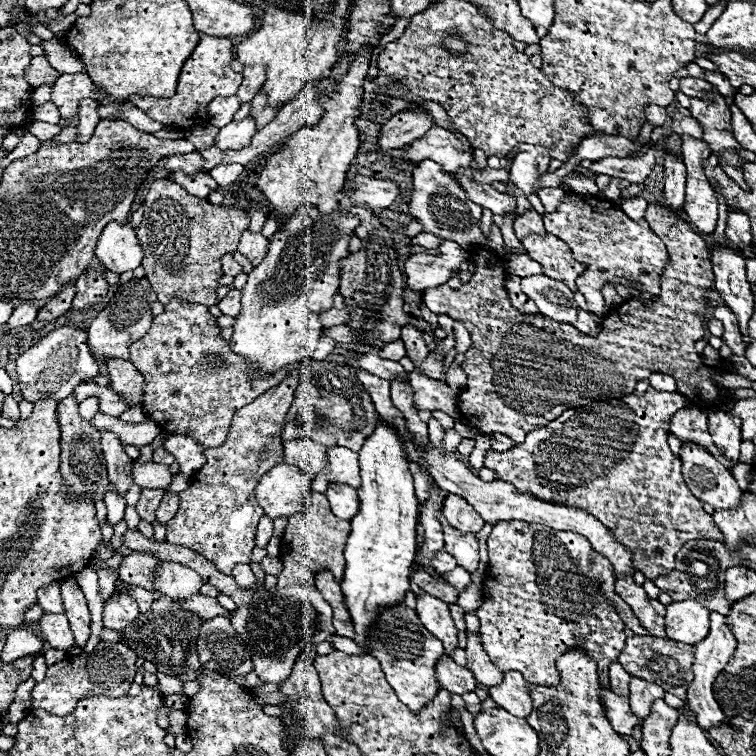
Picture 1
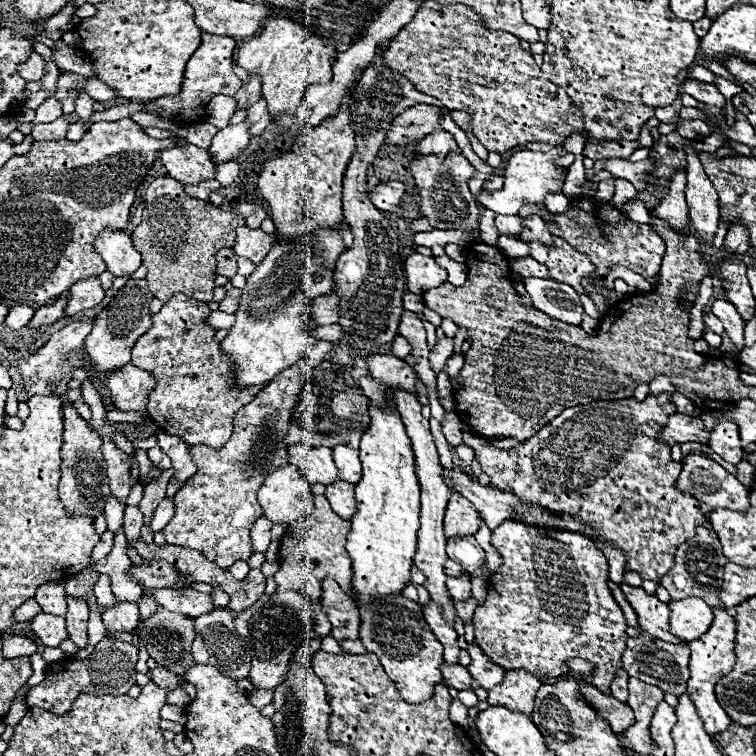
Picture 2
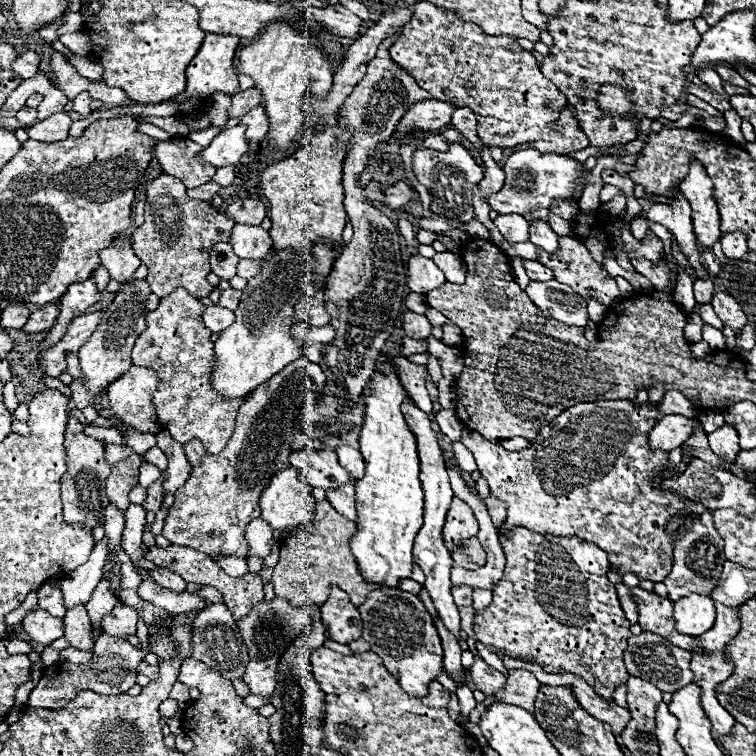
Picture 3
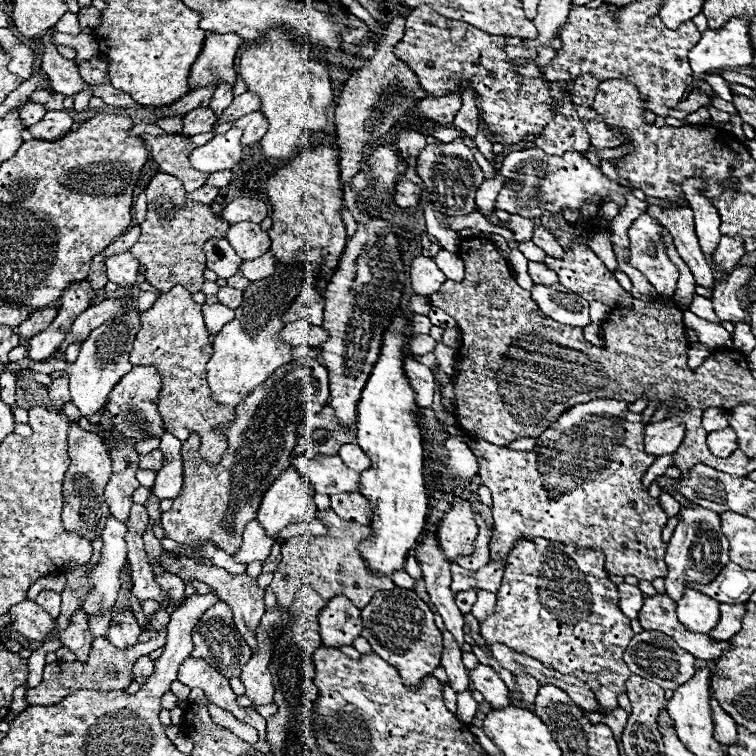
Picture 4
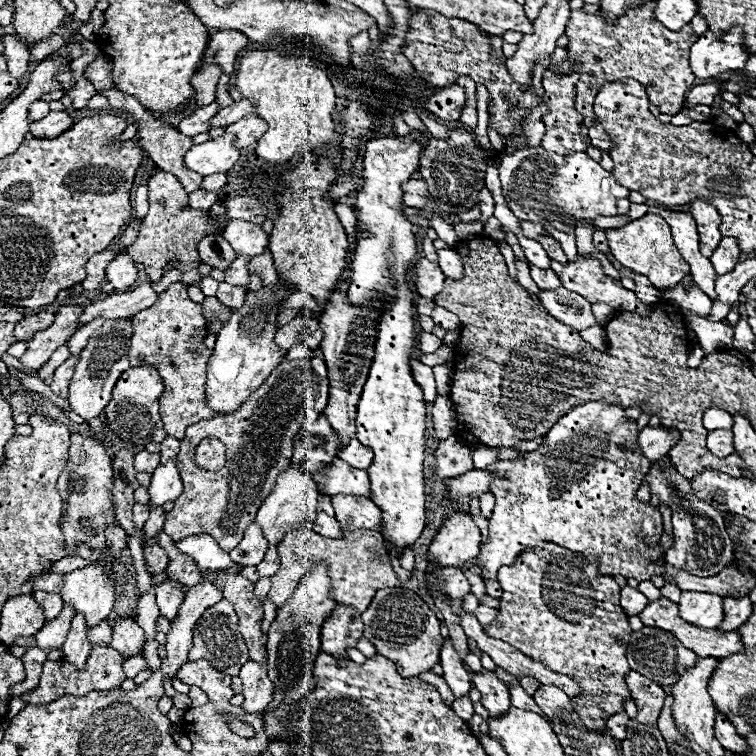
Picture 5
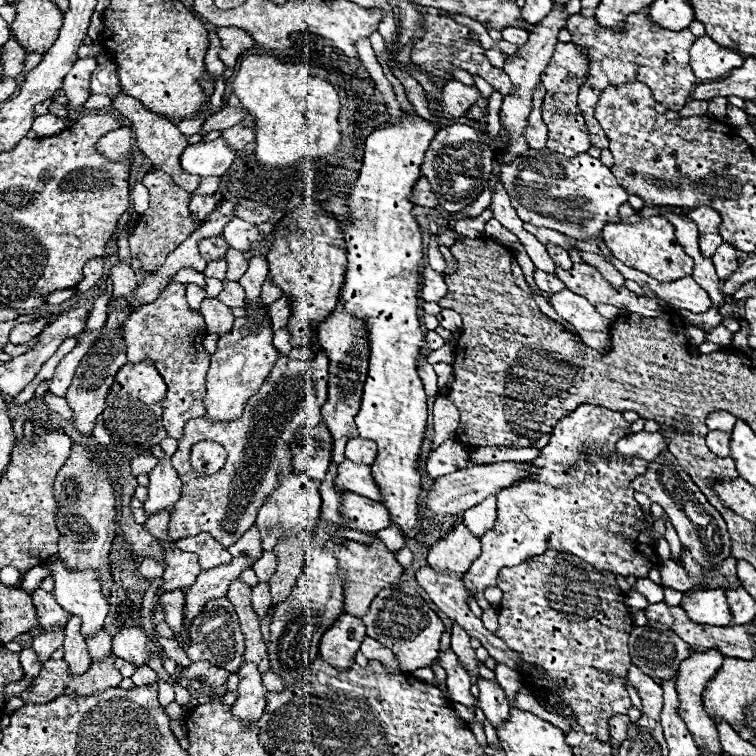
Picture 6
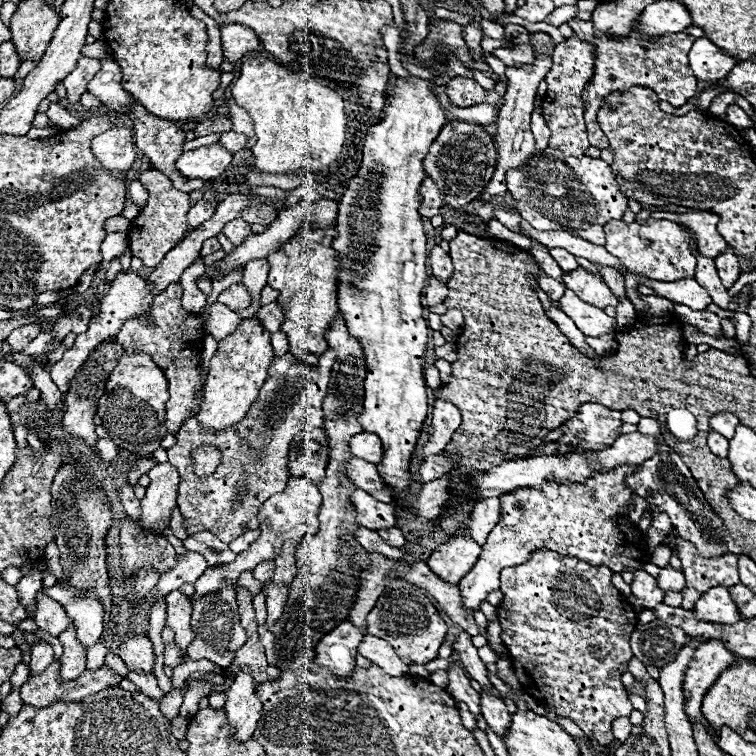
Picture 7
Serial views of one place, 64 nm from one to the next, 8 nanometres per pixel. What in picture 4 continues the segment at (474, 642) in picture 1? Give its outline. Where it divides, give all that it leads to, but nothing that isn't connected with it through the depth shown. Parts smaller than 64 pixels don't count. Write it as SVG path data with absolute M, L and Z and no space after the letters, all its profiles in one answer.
M478 664L470 672L470 680L478 692L484 694L484 702L490 704L490 708L506 708L510 704L506 684L498 676L498 672L490 666Z

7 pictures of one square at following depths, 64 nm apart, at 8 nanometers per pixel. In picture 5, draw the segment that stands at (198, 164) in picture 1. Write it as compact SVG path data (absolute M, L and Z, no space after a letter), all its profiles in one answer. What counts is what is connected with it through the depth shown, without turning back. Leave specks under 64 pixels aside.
M116 88L106 90L106 92L100 92L100 94L104 94L104 96L110 100L110 106L112 106L112 108L120 108L120 110L126 112L130 118L134 118L134 122L136 122L136 126L138 126L138 134L136 134L138 146L154 160L154 164L156 164L162 172L174 174L174 176L182 182L182 186L184 186L186 192L196 192L196 190L200 188L202 176L196 174L196 172L192 172L192 170L188 170L188 168L184 166L184 154L186 154L186 150L192 146L192 138L190 138L190 136L184 136L184 134L180 134L174 126L168 126L168 124L164 124L162 120L154 118L154 116L152 116L148 110L144 110L144 106L142 106L136 98L132 98L130 94L124 94L124 92L116 90Z

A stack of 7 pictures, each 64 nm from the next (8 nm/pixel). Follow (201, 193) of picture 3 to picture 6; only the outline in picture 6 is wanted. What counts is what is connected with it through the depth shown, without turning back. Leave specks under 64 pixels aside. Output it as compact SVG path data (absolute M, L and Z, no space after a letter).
M192 196L190 212L196 220L206 220L216 210L214 196Z

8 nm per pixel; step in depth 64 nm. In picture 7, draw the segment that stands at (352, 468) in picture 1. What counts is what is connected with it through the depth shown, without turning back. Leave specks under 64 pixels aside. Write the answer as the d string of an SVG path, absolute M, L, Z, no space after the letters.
M370 432L356 434L350 440L350 450L356 458L362 458L362 460L368 460L374 464L378 464L378 460L384 458L384 448L382 448L380 438L376 434L370 434Z

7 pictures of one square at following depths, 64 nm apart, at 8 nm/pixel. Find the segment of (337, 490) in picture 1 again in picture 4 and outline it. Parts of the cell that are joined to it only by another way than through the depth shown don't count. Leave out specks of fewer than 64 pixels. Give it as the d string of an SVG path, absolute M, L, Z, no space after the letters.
M358 492L336 494L336 496L330 496L330 502L332 502L332 510L342 520L352 522L352 524L370 526L372 508L370 508L370 502L362 494L358 494Z

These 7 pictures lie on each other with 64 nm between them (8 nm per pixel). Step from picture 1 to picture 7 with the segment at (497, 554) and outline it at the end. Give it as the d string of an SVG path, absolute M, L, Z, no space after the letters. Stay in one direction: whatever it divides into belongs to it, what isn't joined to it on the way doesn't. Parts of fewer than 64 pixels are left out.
M548 548L532 552L528 562L504 568L500 574L500 590L504 594L498 608L502 640L510 650L512 666L522 690L556 716L576 722L582 732L600 746L608 746L614 740L612 720L630 716L632 712L632 704L620 676L632 658L630 634L638 624L634 606L628 606L626 598L612 586L610 578L612 572L604 566L592 568L582 560L560 556Z

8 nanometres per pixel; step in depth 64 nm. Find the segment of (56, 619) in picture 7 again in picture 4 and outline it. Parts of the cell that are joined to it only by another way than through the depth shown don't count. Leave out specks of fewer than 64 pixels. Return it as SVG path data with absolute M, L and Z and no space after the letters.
M42 590L36 598L36 604L42 606L52 618L58 618L58 614L60 614L60 594L58 592Z

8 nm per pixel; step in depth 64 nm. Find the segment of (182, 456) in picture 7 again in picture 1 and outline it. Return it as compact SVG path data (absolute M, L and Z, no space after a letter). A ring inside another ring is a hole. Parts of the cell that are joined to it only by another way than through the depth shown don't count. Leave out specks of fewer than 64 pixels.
M290 370L278 386L260 394L234 414L228 438L222 446L204 448L206 464L194 474L190 486L178 494L180 508L166 524L166 542L200 552L206 560L216 564L222 574L230 574L236 564L250 562L256 524L264 514L256 502L256 482L260 482L260 476L270 472L270 468L284 462L282 432L296 388L298 370ZM228 508L232 508L232 512L228 512ZM236 508L248 508L248 516L236 516Z

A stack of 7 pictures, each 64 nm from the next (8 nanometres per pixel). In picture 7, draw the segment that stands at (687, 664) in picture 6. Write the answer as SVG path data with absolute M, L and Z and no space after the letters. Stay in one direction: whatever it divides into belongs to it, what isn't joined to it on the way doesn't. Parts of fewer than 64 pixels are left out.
M708 640L704 644L698 646L694 660L690 662L688 670L686 670L686 680L684 680L684 698L686 698L686 714L690 722L700 722L702 726L706 726L708 734L716 736L712 732L712 728L702 720L702 700L704 700L704 692L708 692L708 688L716 682L716 676L720 676L720 672L724 672L724 668L728 668L728 664L732 664L732 660L740 660L734 656L734 652L730 652L726 648L726 644L722 640Z

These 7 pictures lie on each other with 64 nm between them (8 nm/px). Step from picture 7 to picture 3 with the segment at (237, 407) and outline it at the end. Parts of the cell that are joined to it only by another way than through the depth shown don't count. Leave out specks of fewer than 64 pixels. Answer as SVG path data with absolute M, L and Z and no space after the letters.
M324 242L316 244L312 254L294 254L292 250L272 252L262 272L256 278L248 280L248 286L240 298L240 306L236 308L234 324L222 330L214 342L216 360L210 380L220 396L226 400L248 396L256 386L264 384L284 366L302 356L304 342L294 340L288 334L290 326L296 322L292 312L306 288L324 290L334 258L336 250Z

